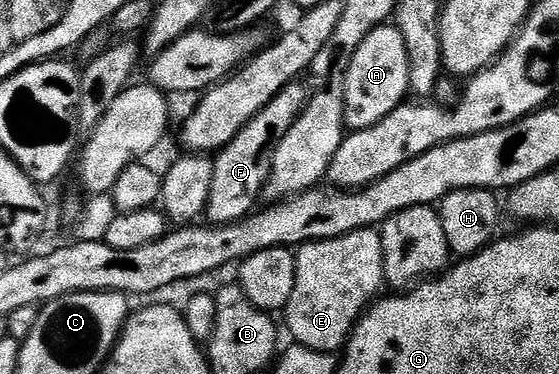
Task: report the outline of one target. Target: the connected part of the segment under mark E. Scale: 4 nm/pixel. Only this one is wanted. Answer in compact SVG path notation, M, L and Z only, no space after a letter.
M377 228L306 242L296 253L296 287L284 310L287 331L297 344L312 351L337 354L362 314L383 292L385 280L384 247Z

